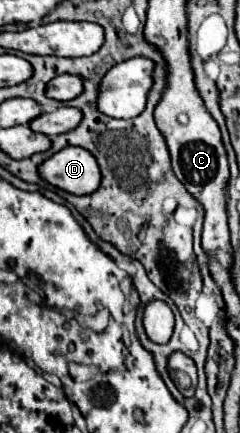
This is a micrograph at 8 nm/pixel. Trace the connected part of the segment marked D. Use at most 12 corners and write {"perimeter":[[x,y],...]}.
{"perimeter":[[67,146],[39,164],[51,186],[79,196],[101,182],[97,160]]}

